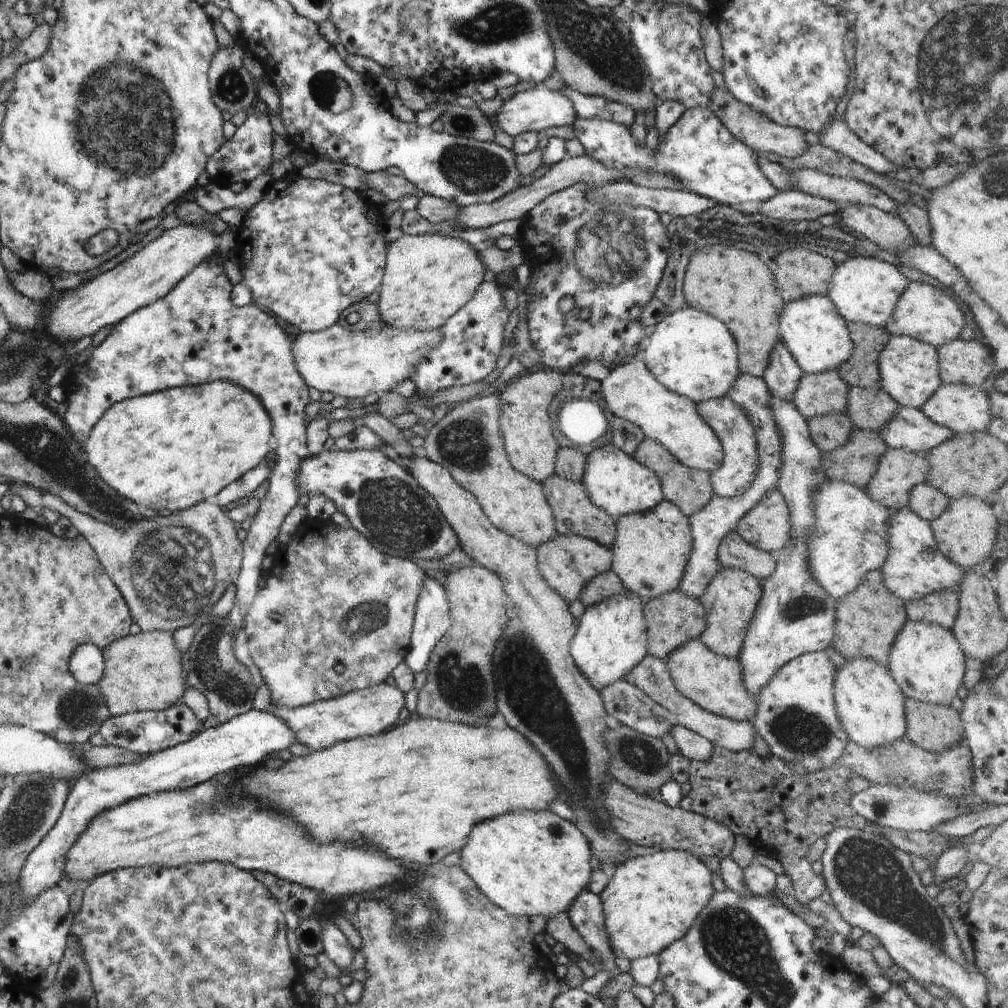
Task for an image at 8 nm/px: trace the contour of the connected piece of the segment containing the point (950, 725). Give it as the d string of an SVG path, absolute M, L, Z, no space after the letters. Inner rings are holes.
M904 698L906 713L905 738L930 752L942 752L963 738L963 722L959 712L951 705L926 704Z

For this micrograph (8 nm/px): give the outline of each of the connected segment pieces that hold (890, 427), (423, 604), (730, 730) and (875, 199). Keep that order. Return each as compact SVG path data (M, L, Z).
M900 406L892 420L878 430L889 449L925 454L953 435L945 426L934 424L920 409Z
M428 573L424 582L422 582L422 590L418 594L418 602L416 602L416 612L413 620L413 628L411 632L411 641L408 647L408 654L404 658L406 666L414 674L425 670L430 655L433 654L433 648L440 642L440 639L450 628L450 605L444 585L436 582L436 578L432 573Z
M647 653L640 664L634 666L634 670L630 672L628 679L640 690L643 690L656 704L664 706L673 717L675 724L685 726L694 732L707 738L713 746L721 746L740 752L740 750L748 750L754 742L755 728L750 721L736 721L721 716L716 716L703 708L700 708L695 702L688 700L682 696L678 689L674 686L672 677L668 672L665 659L659 659Z
M793 170L794 189L818 198L828 198L838 204L860 203L870 205L898 215L898 203L884 194L880 189L873 188L862 181L822 174L818 170Z

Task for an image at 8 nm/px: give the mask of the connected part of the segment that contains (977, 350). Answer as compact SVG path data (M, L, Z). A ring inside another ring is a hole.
M952 340L938 347L938 366L943 383L981 387L994 370L994 358L982 340Z

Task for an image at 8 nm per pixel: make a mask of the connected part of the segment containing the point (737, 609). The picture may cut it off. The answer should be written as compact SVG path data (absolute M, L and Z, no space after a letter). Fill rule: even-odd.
M718 568L714 580L710 580L706 592L699 597L700 604L706 610L706 628L700 636L702 644L716 654L738 659L742 640L746 636L746 628L756 612L760 596L762 596L762 582L753 574L736 568Z

